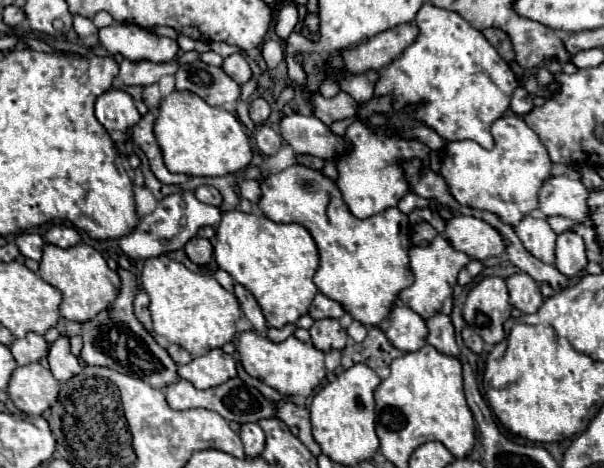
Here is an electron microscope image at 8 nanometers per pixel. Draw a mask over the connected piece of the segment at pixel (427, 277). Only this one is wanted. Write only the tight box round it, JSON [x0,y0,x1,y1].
[398,237,470,319]

